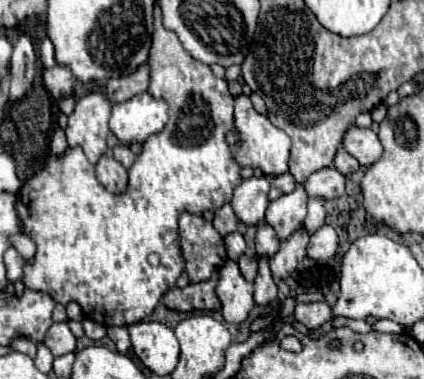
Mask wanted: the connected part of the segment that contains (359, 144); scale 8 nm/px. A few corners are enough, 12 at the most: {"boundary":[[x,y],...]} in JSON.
{"boundary":[[352,125],[344,149],[370,167],[382,157],[372,129]]}

